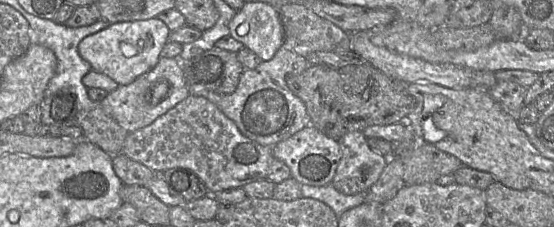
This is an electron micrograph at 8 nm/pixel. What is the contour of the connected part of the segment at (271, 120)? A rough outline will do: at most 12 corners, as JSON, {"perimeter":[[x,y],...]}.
{"perimeter":[[286,45],[236,90],[194,90],[249,139],[273,148],[311,124],[288,75],[309,66]]}

